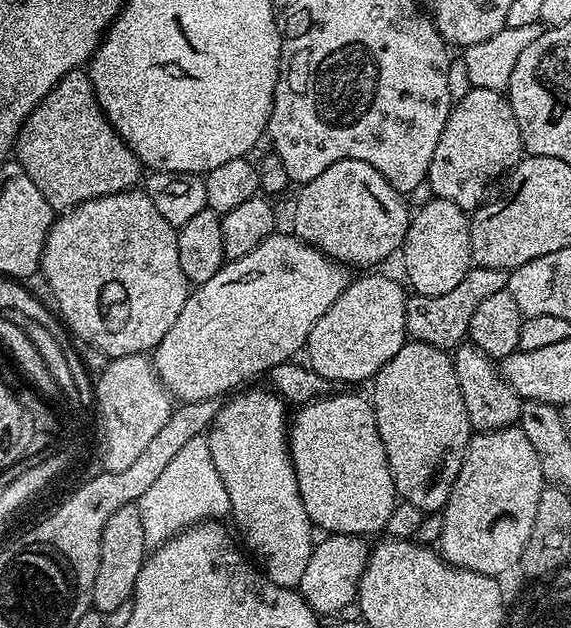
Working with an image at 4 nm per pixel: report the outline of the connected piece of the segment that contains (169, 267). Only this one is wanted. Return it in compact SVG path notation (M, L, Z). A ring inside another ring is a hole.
M131 189L96 197L84 201L68 211L61 212L50 227L46 244L42 250L40 275L46 278L46 283L50 286L51 297L49 296L49 298L71 336L77 337L83 344L105 348L105 351L123 352L125 354L153 352L154 348L158 346L158 342L164 337L164 333L168 333L168 329L172 329L176 317L180 317L180 309L184 309L184 301L192 290L191 283L184 277L184 269L180 269L178 232L171 223L164 221L164 217L160 217L160 209L156 209L156 205L152 205L152 201L146 195L145 190L142 189Z

